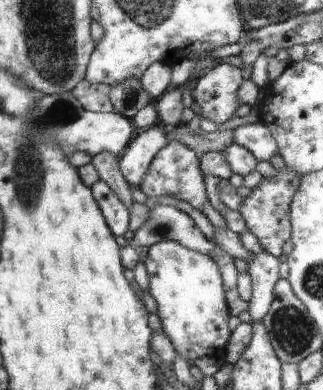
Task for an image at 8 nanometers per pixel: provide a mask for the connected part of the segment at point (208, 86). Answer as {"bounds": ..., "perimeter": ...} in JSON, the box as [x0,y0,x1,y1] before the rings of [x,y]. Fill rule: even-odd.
{"bounds":[193,62,243,126],"perimeter":[[[228,62],[218,63],[201,73],[193,99],[200,106],[203,118],[214,121],[217,126],[233,118],[241,104],[237,92],[243,80],[242,68]]]}

